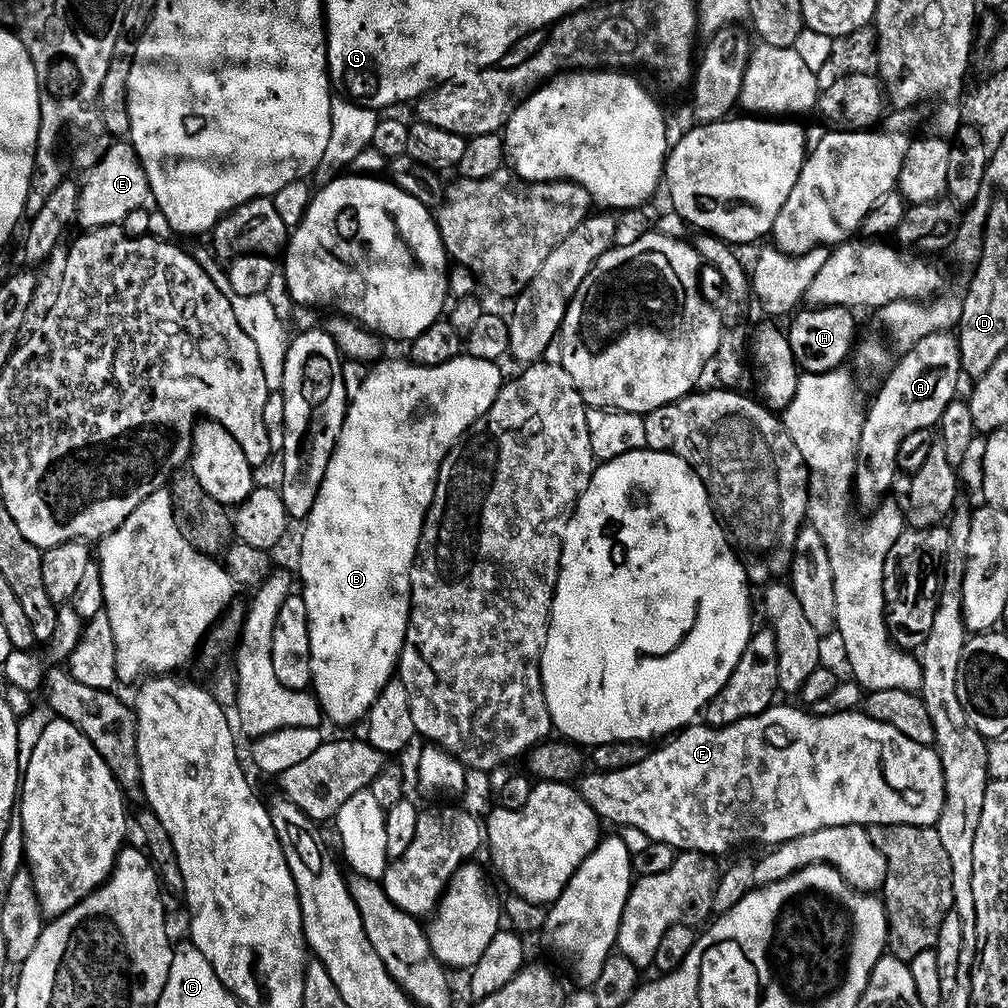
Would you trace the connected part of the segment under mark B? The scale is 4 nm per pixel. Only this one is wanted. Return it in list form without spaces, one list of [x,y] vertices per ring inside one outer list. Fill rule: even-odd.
[[[462,354],[457,360],[446,362],[442,366],[423,368],[407,359],[388,360],[377,363],[369,371],[362,383],[362,388],[350,396],[348,413],[342,426],[342,434],[336,443],[318,502],[308,515],[304,528],[304,541],[300,544],[299,583],[304,583],[302,595],[306,602],[306,614],[310,626],[310,662],[312,663],[312,687],[323,715],[336,724],[356,724],[367,717],[368,711],[378,702],[378,694],[397,675],[400,667],[400,655],[408,643],[408,623],[412,617],[412,566],[416,563],[416,551],[420,549],[420,539],[424,529],[424,519],[428,517],[430,506],[436,497],[436,480],[440,476],[440,467],[450,450],[471,433],[472,428],[494,406],[498,394],[504,389],[506,376],[500,373],[501,365],[494,360],[479,360]]]

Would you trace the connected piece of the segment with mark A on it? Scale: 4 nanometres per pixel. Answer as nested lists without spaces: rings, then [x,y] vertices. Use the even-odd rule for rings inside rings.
[[[935,332],[930,338],[922,338],[918,346],[903,353],[899,357],[896,369],[884,380],[876,401],[866,408],[864,425],[862,426],[862,438],[858,442],[858,454],[856,455],[856,479],[854,481],[854,500],[857,505],[872,510],[885,499],[884,496],[892,488],[892,483],[898,477],[898,449],[902,442],[910,438],[923,428],[935,429],[940,423],[942,414],[946,414],[946,406],[957,399],[956,387],[962,381],[962,369],[960,366],[960,342],[952,332]]]

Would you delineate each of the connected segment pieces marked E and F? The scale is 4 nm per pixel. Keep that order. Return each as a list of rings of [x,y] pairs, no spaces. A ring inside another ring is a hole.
[[[113,143],[101,161],[87,173],[86,178],[88,181],[83,181],[75,219],[77,225],[81,224],[81,229],[91,230],[123,225],[126,214],[134,214],[134,210],[145,207],[149,203],[146,170],[140,165],[138,154],[132,149],[131,143]]]
[[[795,706],[796,708],[780,707],[767,708],[766,711],[754,718],[734,722],[725,728],[709,728],[704,722],[689,726],[675,733],[667,742],[661,743],[659,745],[661,748],[657,752],[649,751],[646,759],[626,770],[593,771],[592,776],[581,775],[578,780],[580,797],[596,811],[596,815],[600,817],[601,821],[608,823],[609,820],[612,824],[618,824],[617,826],[621,829],[640,830],[646,834],[646,838],[651,843],[665,844],[676,849],[677,853],[702,852],[713,858],[721,858],[720,856],[742,847],[743,844],[768,844],[764,846],[785,844],[791,840],[802,838],[806,834],[826,830],[830,826],[905,824],[919,828],[935,828],[939,824],[942,806],[946,798],[946,786],[944,785],[944,767],[940,761],[940,753],[936,751],[935,747],[914,742],[910,738],[906,738],[906,734],[898,734],[898,730],[894,730],[894,726],[886,726],[886,722],[878,722],[874,718],[864,715],[860,710],[833,716],[813,716],[811,711],[800,706]]]

